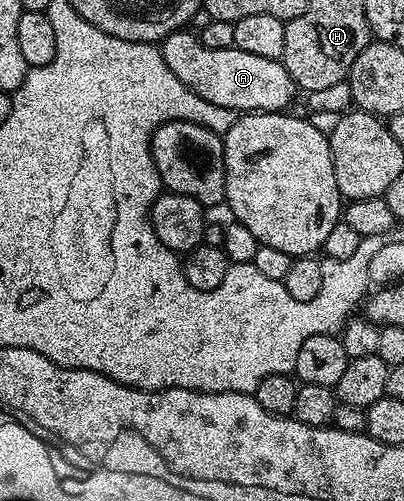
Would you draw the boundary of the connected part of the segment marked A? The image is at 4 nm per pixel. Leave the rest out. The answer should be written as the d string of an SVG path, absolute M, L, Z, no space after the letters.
M192 30L172 32L159 45L166 66L178 82L182 82L198 98L214 102L214 106L226 106L238 114L249 112L283 112L289 106L292 95L298 92L286 66L279 60L262 58L259 54L246 54L235 46L226 50L210 50L202 46L199 35Z

